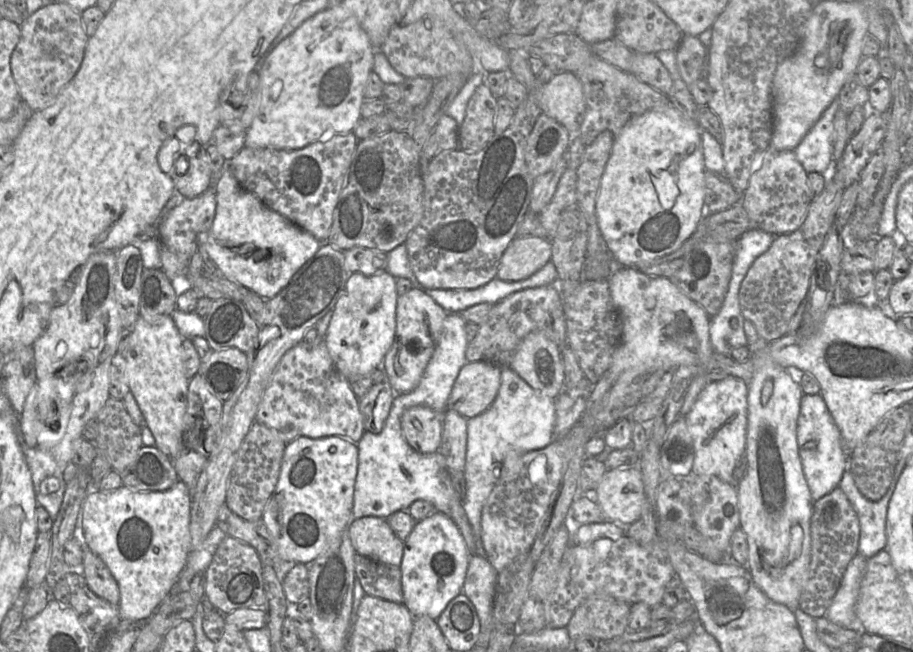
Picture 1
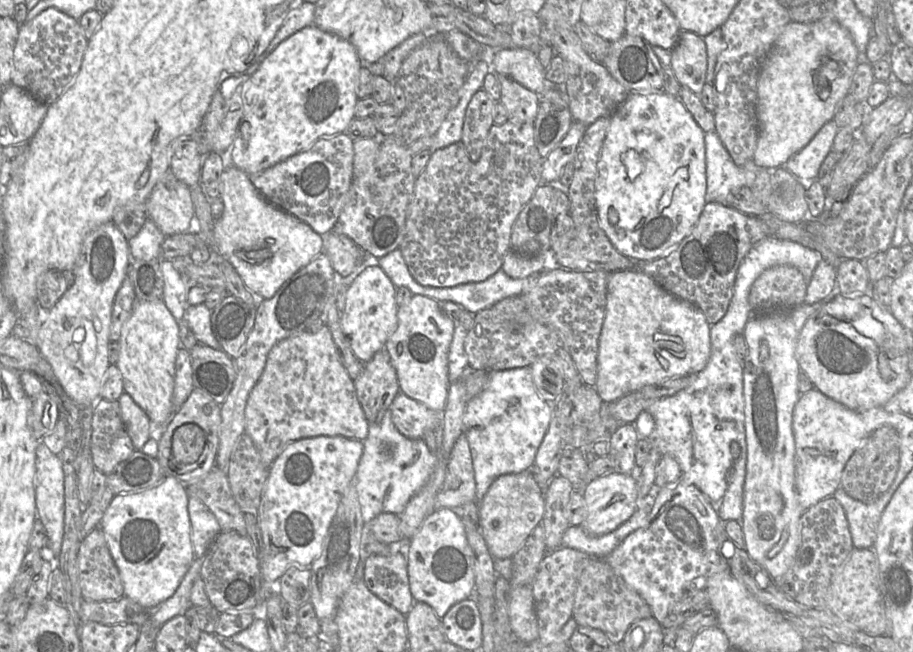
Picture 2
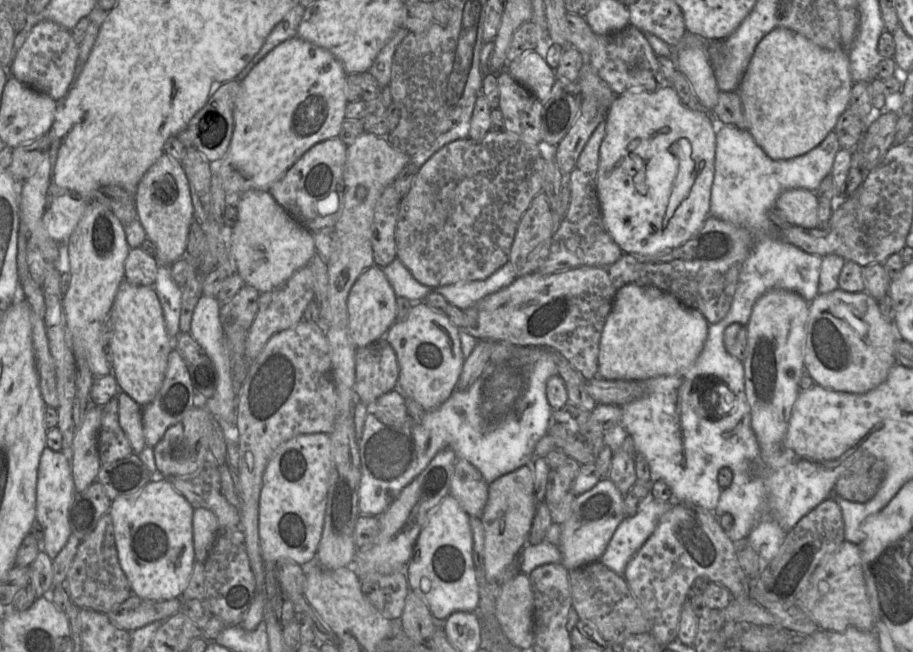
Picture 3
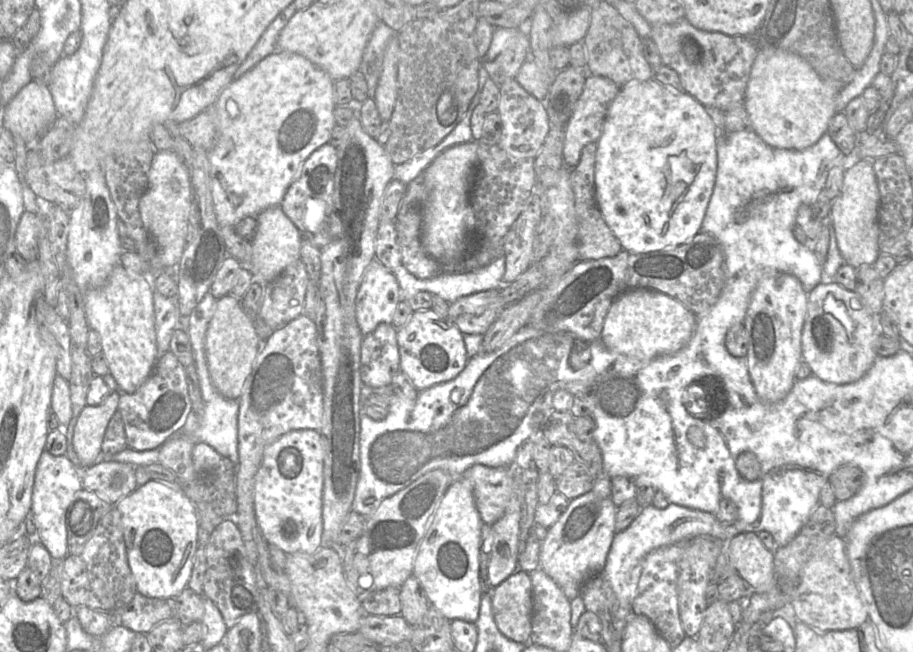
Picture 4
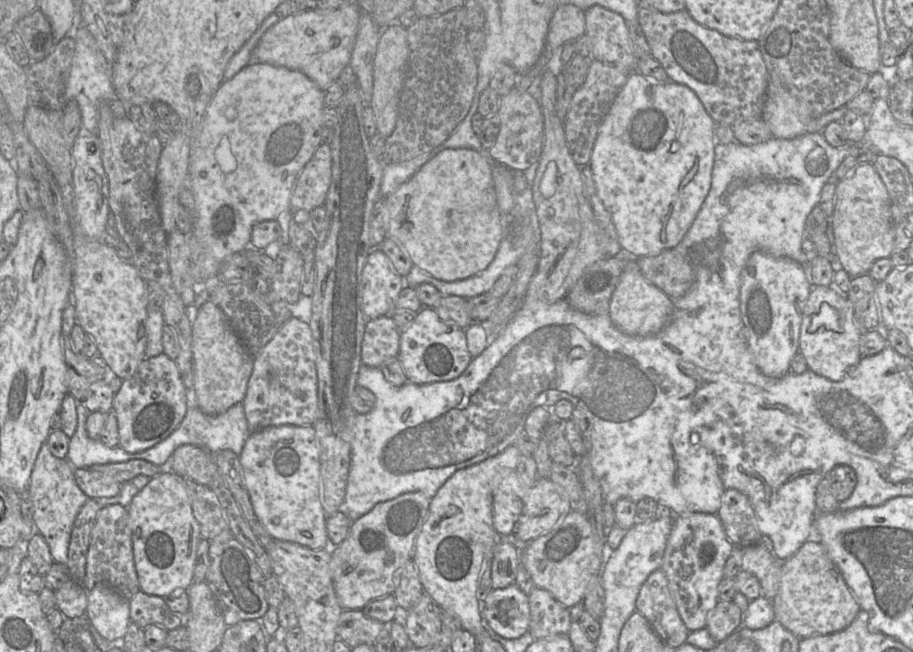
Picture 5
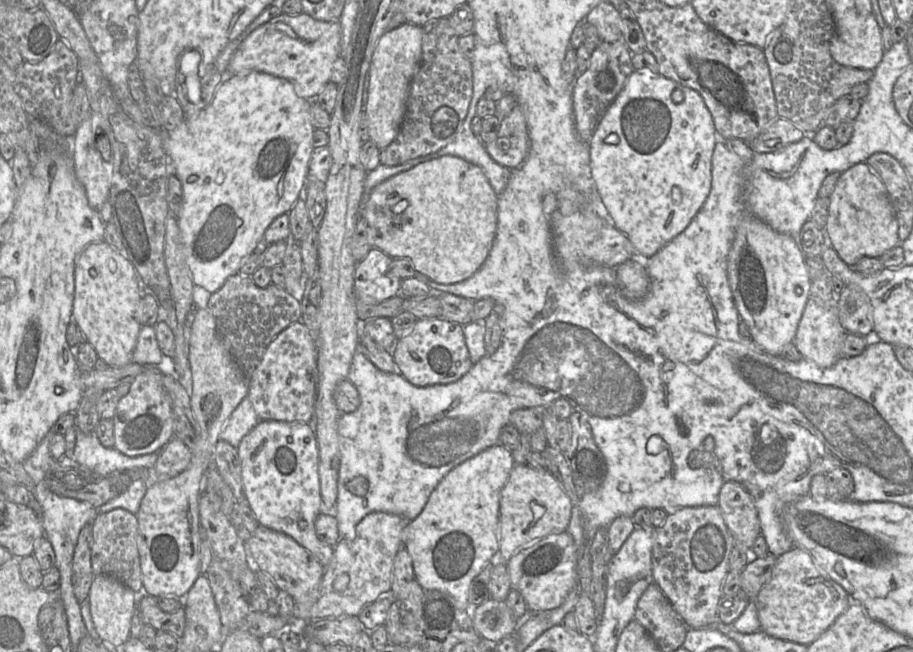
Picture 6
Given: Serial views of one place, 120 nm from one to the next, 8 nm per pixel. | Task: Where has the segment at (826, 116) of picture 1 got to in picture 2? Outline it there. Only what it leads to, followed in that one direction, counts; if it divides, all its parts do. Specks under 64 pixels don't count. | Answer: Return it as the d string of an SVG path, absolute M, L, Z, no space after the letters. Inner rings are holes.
M834 120L825 123L811 141L793 155L783 167L802 182L817 180L820 167L832 150L838 129Z

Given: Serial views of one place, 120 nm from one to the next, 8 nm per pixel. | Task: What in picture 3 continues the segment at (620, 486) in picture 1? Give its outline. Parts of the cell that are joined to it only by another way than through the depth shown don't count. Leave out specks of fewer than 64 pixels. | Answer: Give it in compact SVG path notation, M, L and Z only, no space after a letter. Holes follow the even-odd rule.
M602 478L590 490L577 495L569 518L561 525L559 549L561 563L570 572L573 569L599 561L616 528L625 518L624 495L608 478Z

